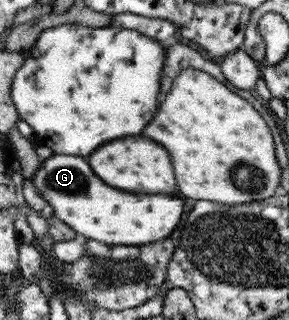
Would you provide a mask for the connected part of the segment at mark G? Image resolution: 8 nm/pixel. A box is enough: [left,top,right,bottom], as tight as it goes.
[31,154,185,247]

